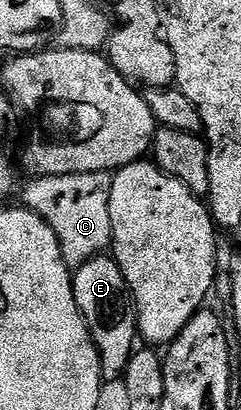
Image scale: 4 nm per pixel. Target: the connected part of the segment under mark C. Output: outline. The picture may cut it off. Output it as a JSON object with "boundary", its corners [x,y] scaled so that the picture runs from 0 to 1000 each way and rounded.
{"boundary":[[[324,422],[232,432],[145,432],[95,471],[91,498],[133,510],[237,573],[253,622],[282,651],[349,646],[369,632],[440,620],[461,605],[452,476],[461,432],[436,422]]]}

